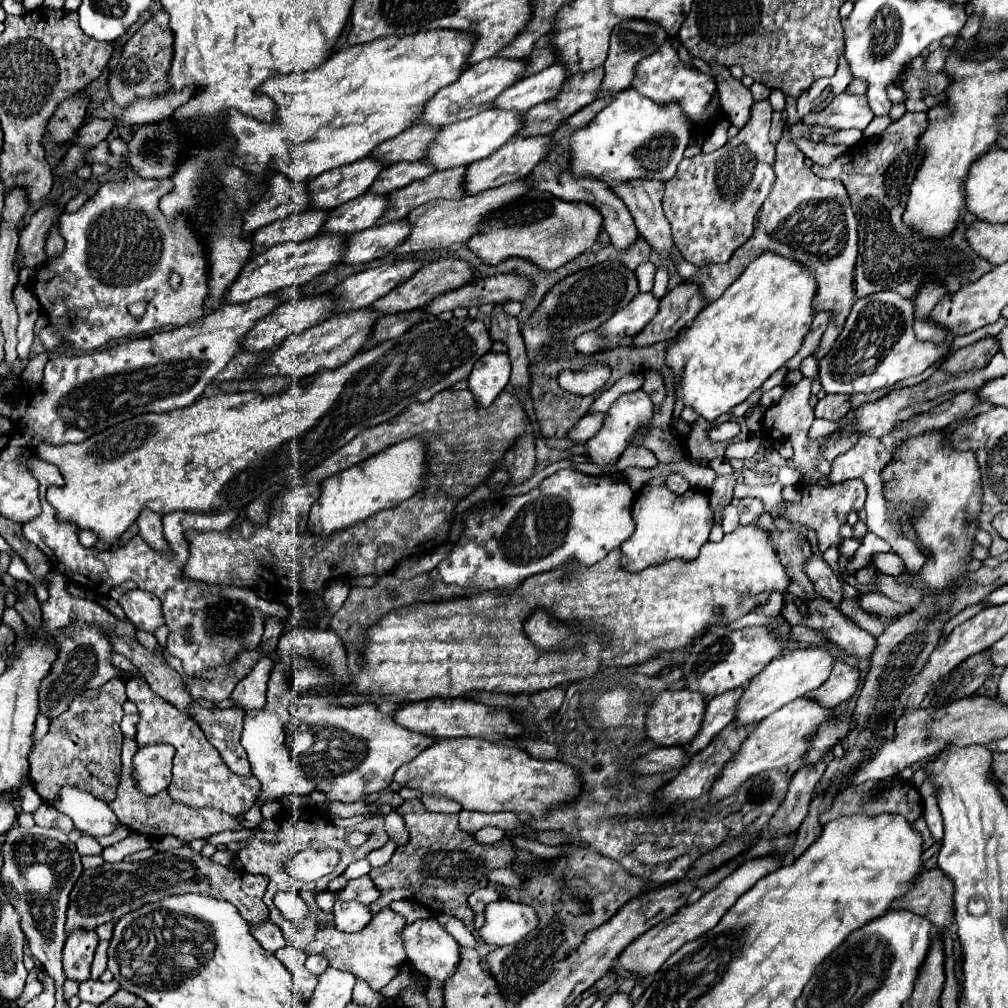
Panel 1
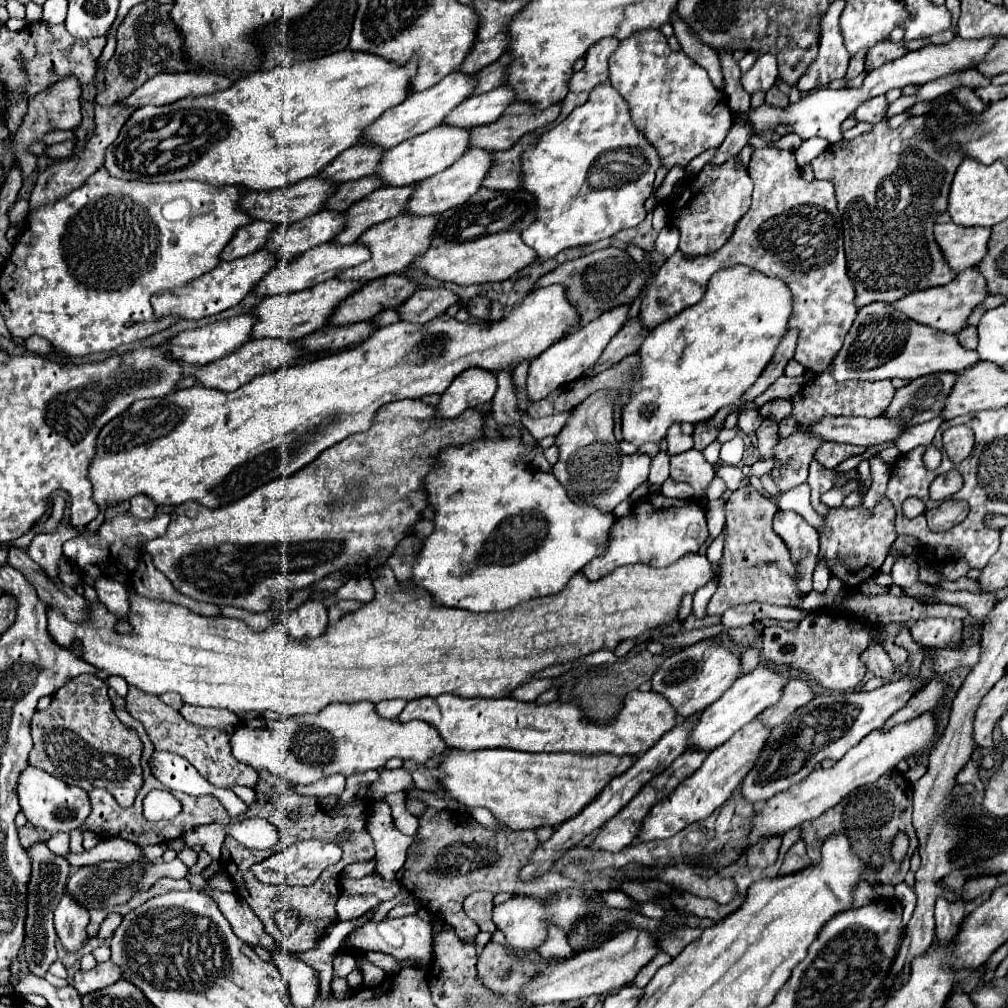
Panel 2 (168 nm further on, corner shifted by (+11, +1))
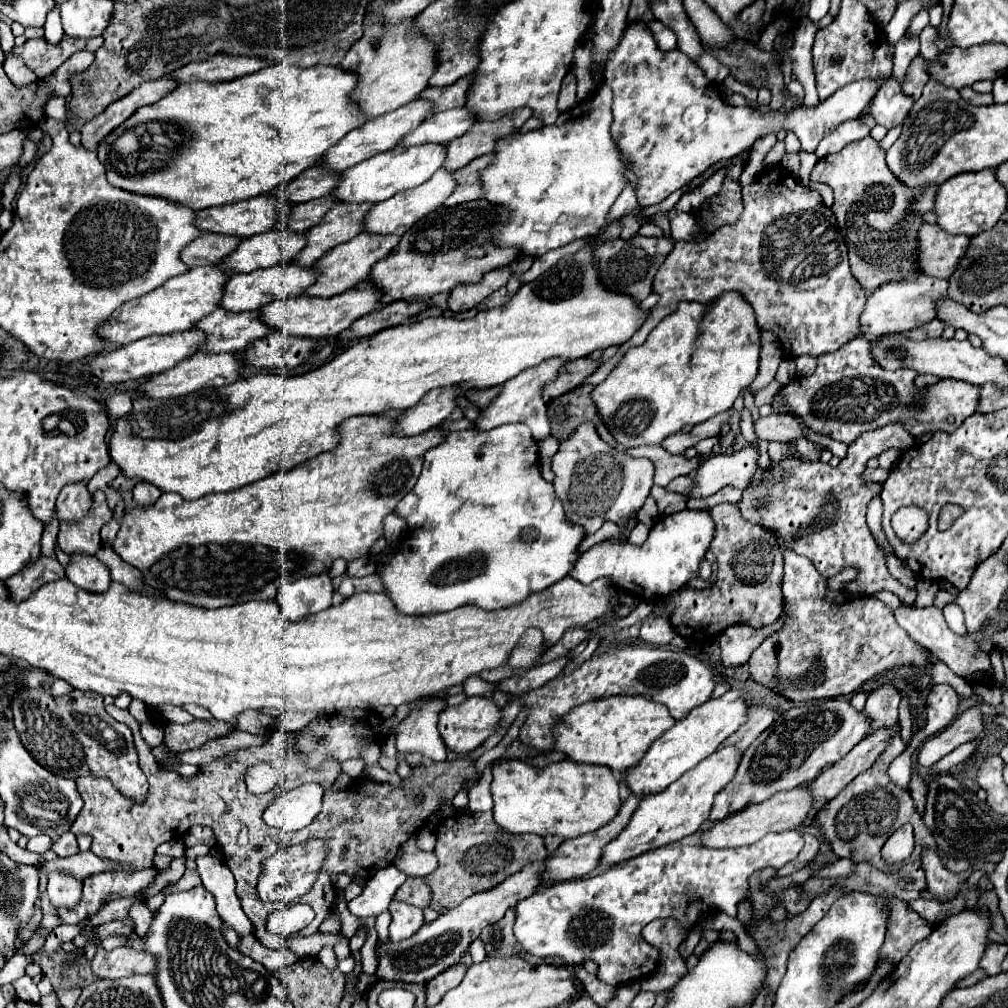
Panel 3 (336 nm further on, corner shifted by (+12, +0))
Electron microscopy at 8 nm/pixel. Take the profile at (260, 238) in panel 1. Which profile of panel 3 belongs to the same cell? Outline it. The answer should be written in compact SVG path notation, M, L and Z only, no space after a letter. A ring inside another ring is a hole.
M203 235L201 239L195 239L181 251L181 259L189 267L199 267L199 265L217 265L221 263L231 251L241 243L241 237L229 237L229 235Z

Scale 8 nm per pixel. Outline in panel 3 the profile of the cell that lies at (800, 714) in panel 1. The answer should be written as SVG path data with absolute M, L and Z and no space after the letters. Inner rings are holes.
M735 745L719 747L713 755L703 759L697 767L683 773L675 783L671 783L665 791L643 797L641 805L633 813L629 825L619 833L617 839L613 839L605 851L601 861L609 865L617 865L621 861L633 859L645 851L675 843L687 835L693 835L703 821L709 817L713 797L735 777L735 771L741 761L741 751Z

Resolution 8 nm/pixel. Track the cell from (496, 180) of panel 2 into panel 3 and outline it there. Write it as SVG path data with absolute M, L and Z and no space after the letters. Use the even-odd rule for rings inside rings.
M493 153L483 155L473 159L469 165L465 165L463 169L455 171L455 179L457 179L457 191L445 201L445 205L457 205L457 203L465 203L465 201L475 201L483 197L483 185L479 175L485 171L485 167L493 161Z

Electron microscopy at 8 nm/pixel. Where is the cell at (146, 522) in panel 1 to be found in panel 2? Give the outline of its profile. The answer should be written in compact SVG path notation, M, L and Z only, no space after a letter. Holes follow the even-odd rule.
M138 494L138 496L134 496L132 500L130 500L130 514L132 516L136 516L136 518L140 518L140 520L150 520L152 516L154 516L154 512L156 512L156 506L154 506L154 502L150 500L150 498L146 498L146 494Z

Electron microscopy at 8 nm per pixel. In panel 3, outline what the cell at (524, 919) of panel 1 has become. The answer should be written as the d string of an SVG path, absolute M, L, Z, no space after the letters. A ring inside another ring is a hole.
M785 831L785 835L765 835L765 839L737 847L737 849L709 849L703 845L665 845L633 857L601 875L593 875L587 879L571 879L565 883L551 885L547 889L535 891L531 897L523 899L515 907L515 925L513 933L519 945L537 957L559 955L565 959L567 965L583 963L585 959L595 959L599 965L597 977L609 985L619 985L623 981L635 981L643 977L643 963L645 975L649 975L659 961L659 953L641 937L641 929L657 919L657 917L675 917L679 923L693 923L701 913L707 911L725 911L731 917L737 917L737 905L749 893L749 875L763 867L783 867L803 847L803 837L799 831Z

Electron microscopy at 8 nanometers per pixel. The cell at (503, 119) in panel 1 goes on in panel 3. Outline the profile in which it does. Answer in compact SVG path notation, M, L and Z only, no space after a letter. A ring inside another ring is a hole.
M425 143L425 145L411 145L411 147L395 147L391 151L379 153L343 173L339 187L333 191L339 201L353 201L353 203L379 203L393 197L397 191L413 189L425 183L437 169L445 163L447 147L443 143Z

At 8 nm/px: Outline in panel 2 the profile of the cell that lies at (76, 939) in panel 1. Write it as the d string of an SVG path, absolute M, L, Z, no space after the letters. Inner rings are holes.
M64 890L64 898L54 908L54 926L68 952L76 952L82 948L86 940L88 920L88 910L84 906L78 906L78 902L74 902Z

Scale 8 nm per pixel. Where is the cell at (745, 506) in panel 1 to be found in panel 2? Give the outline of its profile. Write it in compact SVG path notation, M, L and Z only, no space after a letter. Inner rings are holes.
M754 488L736 490L726 500L726 524L724 524L724 556L720 560L720 584L710 598L706 614L722 616L724 610L748 604L768 602L774 606L796 606L800 596L796 594L796 568L790 560L790 550L784 540L772 530L772 518L778 506L756 492Z

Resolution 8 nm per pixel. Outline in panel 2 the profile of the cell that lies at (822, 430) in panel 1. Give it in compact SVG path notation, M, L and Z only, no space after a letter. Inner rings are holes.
M772 459L759 460L751 466L752 475L761 477L774 469L774 466L776 466L776 463Z

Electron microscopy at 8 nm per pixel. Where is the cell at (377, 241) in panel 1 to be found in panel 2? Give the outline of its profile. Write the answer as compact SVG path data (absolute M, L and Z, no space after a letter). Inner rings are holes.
M326 242L322 246L316 246L314 250L306 250L306 254L300 254L298 258L294 258L292 262L278 262L268 274L262 276L262 280L254 286L252 294L258 298L266 298L266 296L276 296L276 294L294 294L300 290L308 290L310 286L316 286L324 280L334 278L338 272L358 266L362 262L366 262L370 258L370 250L358 242L350 244L350 246L336 246L334 242Z

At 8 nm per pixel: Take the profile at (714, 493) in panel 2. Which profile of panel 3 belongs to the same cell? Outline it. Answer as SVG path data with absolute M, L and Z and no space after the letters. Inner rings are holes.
M691 475L677 477L677 479L673 479L673 481L667 485L669 491L673 491L673 493L683 493L683 495L687 495L687 493L691 491L691 487L693 487L693 477L691 477Z

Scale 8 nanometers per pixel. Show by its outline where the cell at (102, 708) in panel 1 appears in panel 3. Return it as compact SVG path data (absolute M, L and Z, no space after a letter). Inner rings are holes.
M45 689L21 691L11 703L13 723L23 747L31 757L63 779L79 779L83 775L105 777L121 795L135 803L143 803L147 795L147 779L139 769L133 733L127 725L109 717L103 709L103 697L93 691L73 689L63 697L51 697Z

